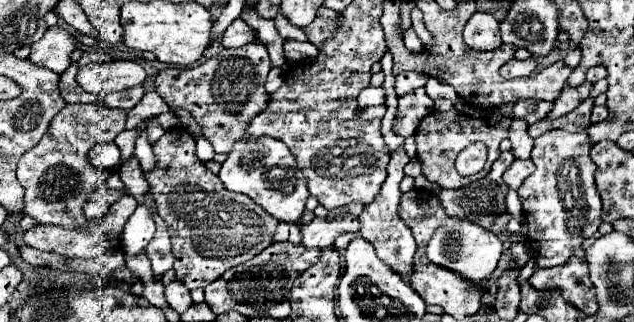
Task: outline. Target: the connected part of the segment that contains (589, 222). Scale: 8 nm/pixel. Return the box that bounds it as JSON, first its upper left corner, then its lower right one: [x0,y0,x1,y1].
[519,131,603,271]

